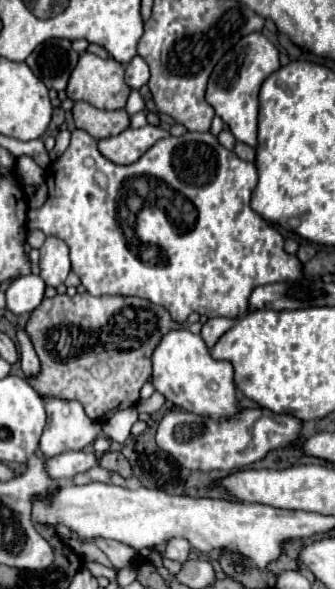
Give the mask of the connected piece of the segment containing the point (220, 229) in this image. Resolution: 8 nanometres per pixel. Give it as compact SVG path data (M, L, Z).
M74 129L70 147L64 151L60 159L56 159L48 171L46 171L46 185L48 185L48 199L40 209L28 211L28 229L40 229L46 235L60 237L70 247L70 259L72 259L72 271L82 279L82 285L90 295L136 295L148 301L154 301L156 305L162 305L170 309L172 317L176 321L186 321L190 313L200 313L206 317L240 317L248 311L248 297L250 291L258 285L274 283L274 281L294 281L294 277L302 277L302 263L296 255L288 255L284 251L284 237L280 231L264 221L258 213L250 207L252 191L258 183L258 173L254 163L242 161L234 151L228 151L218 143L218 139L212 133L190 133L186 131L180 137L166 137L160 139L156 145L152 145L136 163L132 165L116 165L108 161L96 147L96 139L90 137L86 131Z

